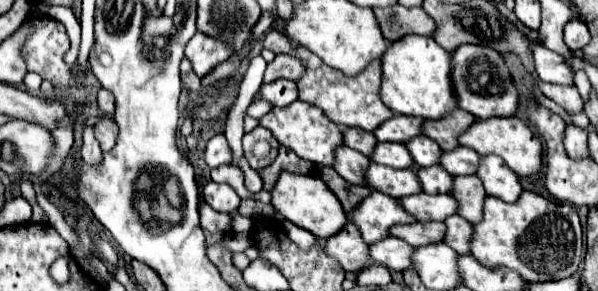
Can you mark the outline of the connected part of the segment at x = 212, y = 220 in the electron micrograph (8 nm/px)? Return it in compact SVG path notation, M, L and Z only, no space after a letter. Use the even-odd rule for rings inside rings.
M201 199L199 213L201 213L201 227L205 231L217 233L217 235L229 235L231 233L231 215L213 211L203 199Z

